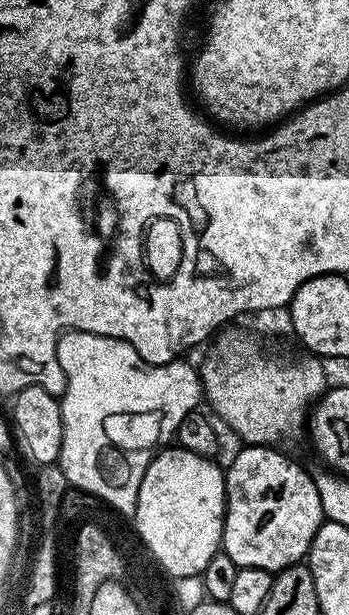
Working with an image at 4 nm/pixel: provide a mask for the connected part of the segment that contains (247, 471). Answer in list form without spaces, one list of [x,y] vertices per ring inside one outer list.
[[[242,447],[225,473],[225,525],[221,548],[238,568],[259,566],[271,573],[302,563],[323,523],[317,481],[276,447]]]

